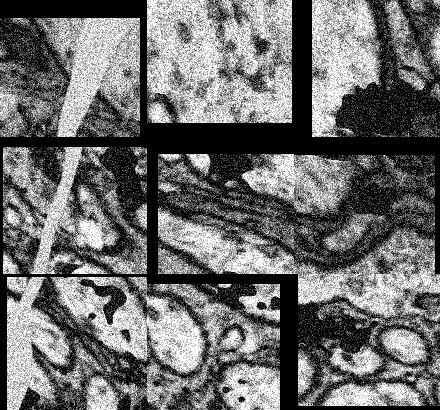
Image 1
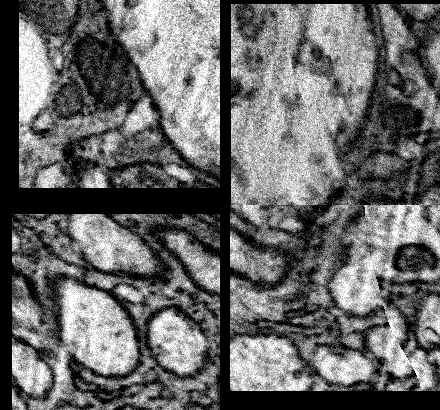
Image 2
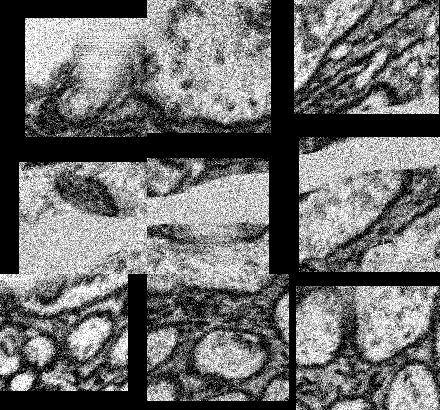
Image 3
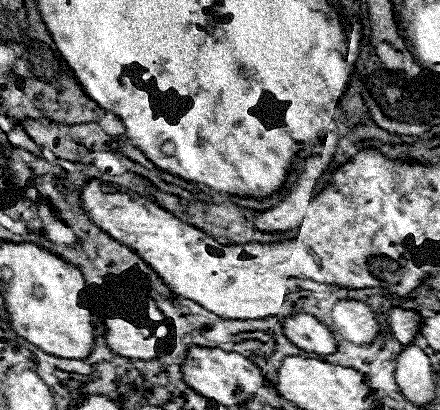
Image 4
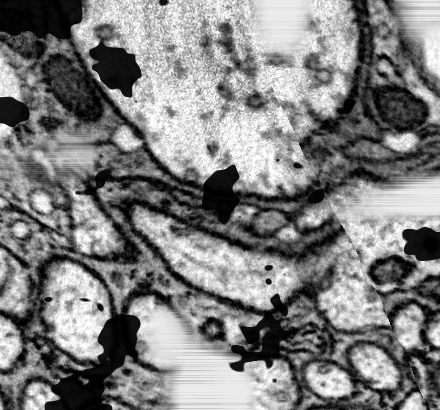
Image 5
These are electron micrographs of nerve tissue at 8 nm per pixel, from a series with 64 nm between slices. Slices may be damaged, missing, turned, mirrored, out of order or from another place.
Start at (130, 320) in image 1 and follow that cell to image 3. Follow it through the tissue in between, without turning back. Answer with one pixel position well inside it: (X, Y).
(393, 290)

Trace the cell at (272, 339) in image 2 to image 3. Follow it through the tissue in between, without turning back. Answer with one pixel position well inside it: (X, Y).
(235, 354)

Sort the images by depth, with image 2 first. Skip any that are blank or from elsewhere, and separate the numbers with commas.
2, 5, 1, 4, 3

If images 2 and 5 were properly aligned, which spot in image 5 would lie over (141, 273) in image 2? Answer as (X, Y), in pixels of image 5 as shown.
(130, 263)

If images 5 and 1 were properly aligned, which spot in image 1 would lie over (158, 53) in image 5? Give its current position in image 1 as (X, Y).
(168, 12)

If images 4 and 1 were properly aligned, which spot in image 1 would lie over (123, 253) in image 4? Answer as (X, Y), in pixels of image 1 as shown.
(173, 262)

